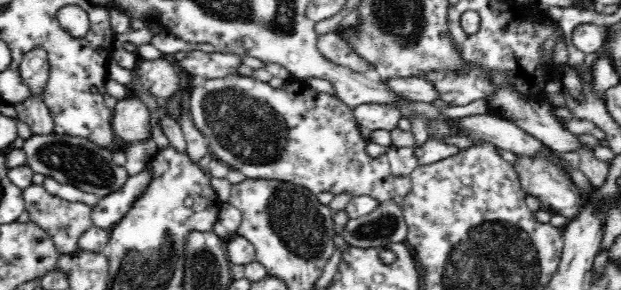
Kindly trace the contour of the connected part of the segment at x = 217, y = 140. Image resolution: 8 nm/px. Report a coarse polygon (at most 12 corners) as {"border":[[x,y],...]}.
{"border":[[299,79],[198,81],[194,127],[247,178],[392,201],[353,109]]}

